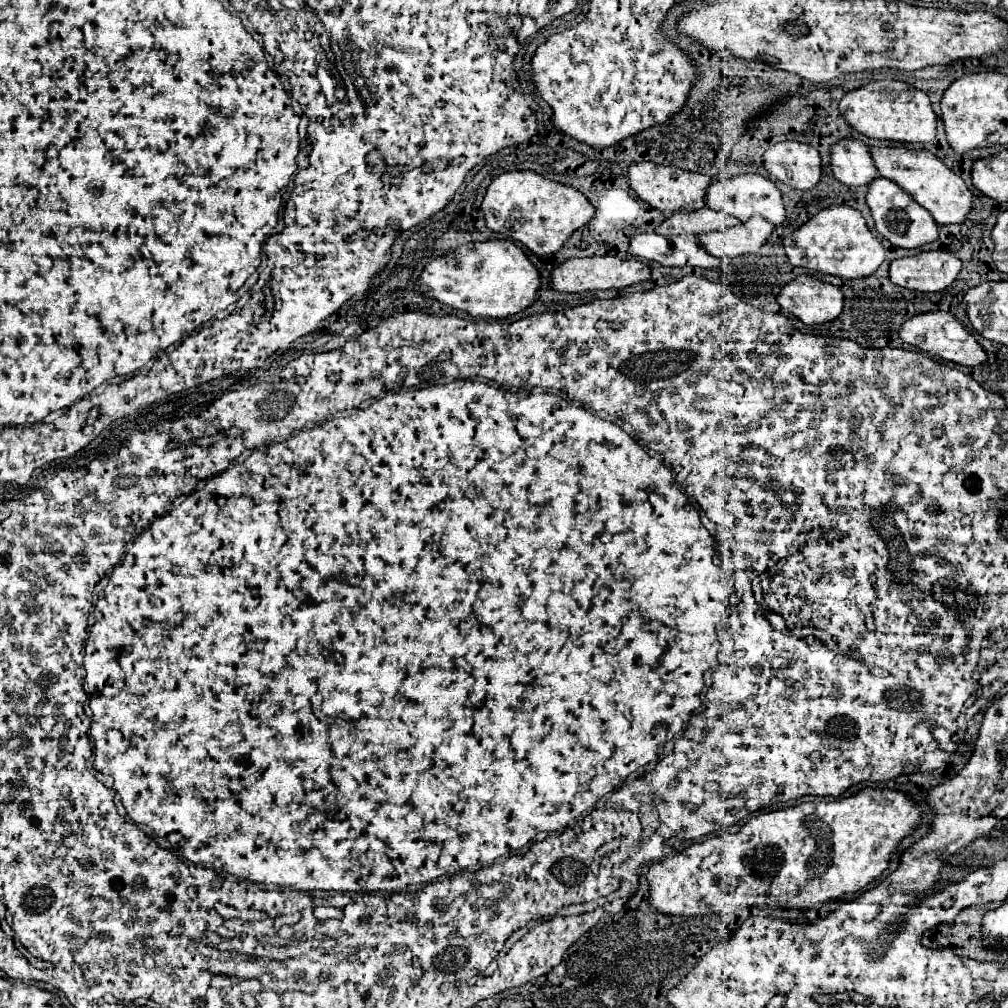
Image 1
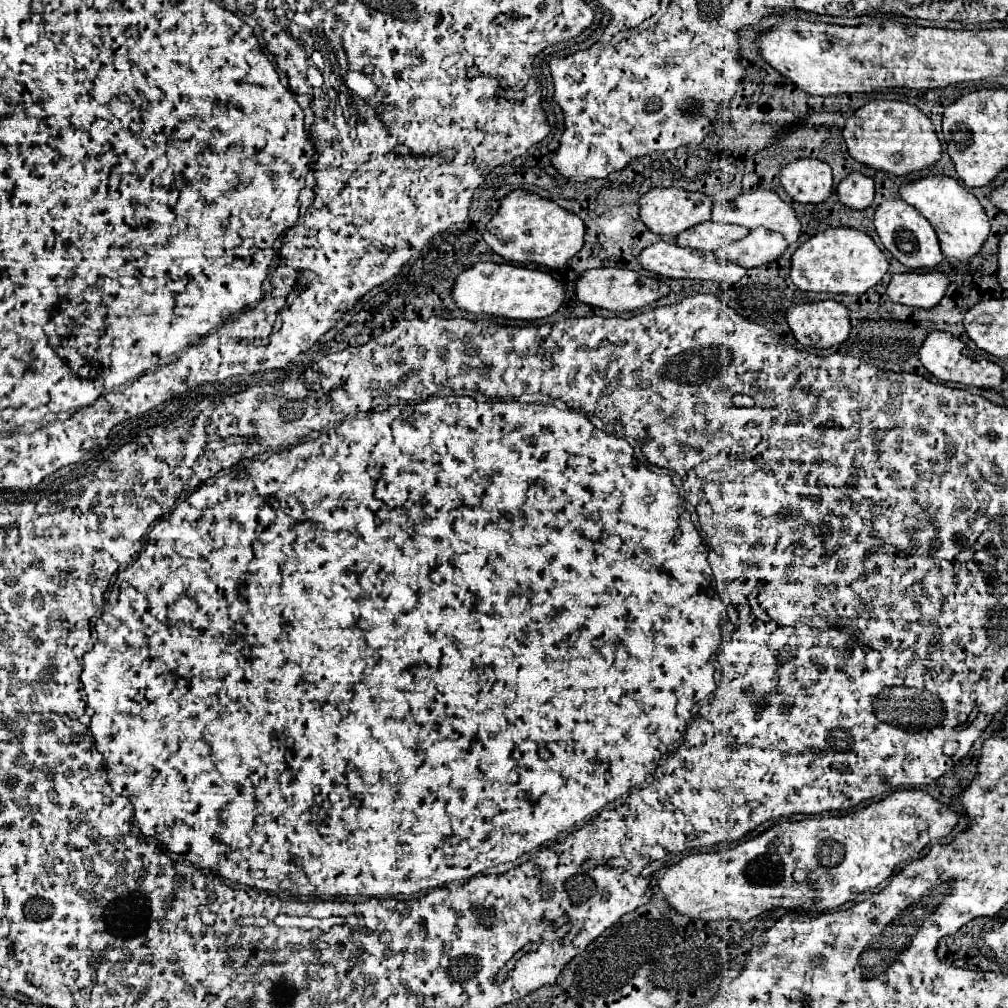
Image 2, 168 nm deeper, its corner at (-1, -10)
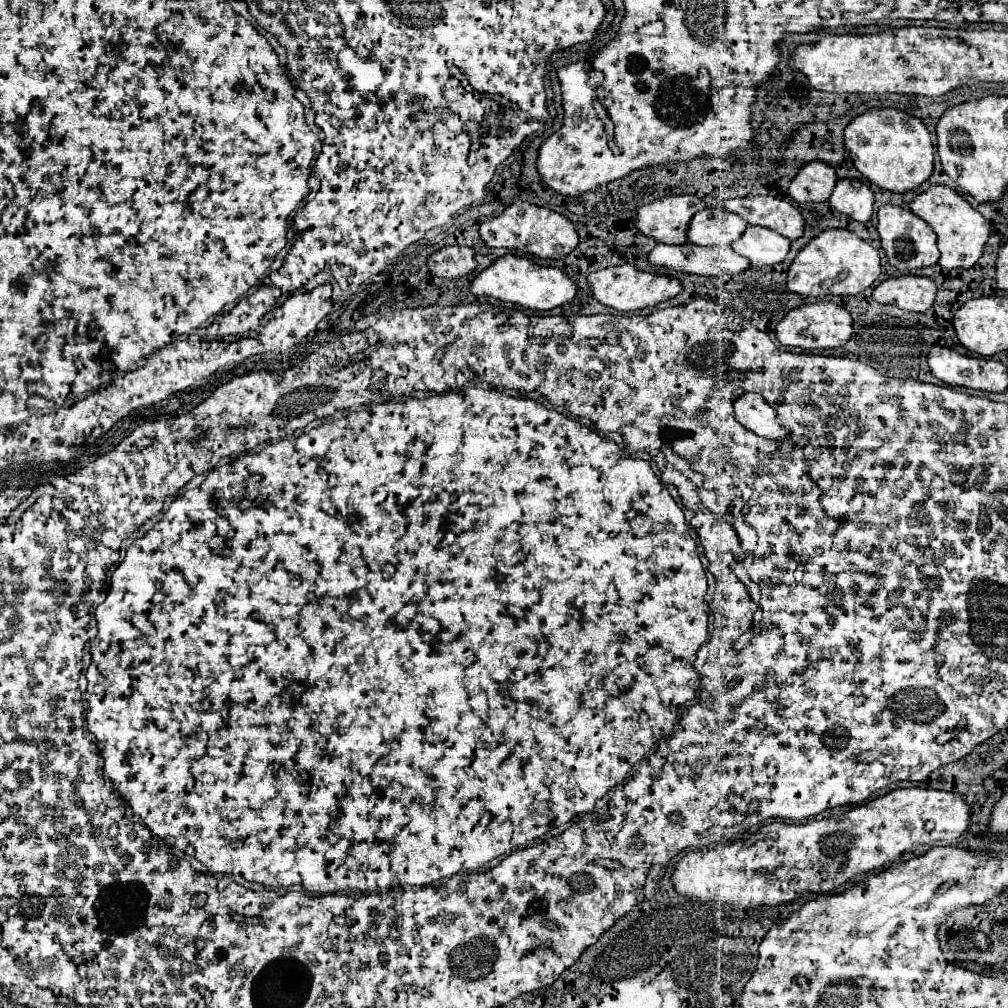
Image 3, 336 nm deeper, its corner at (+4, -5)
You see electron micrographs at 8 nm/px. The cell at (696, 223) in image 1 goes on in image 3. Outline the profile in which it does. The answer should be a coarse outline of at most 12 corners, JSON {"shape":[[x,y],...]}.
{"shape":[[723,206],[697,212],[687,240],[729,246],[747,222]]}

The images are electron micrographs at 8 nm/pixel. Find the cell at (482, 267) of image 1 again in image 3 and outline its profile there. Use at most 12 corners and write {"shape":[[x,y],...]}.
{"shape":[[507,254],[479,272],[475,296],[531,310],[571,302],[561,268]]}

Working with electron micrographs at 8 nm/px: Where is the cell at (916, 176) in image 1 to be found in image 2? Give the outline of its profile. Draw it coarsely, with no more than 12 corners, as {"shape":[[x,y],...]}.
{"shape":[[952,177],[902,183],[900,197],[930,221],[942,253],[968,261],[990,223]]}

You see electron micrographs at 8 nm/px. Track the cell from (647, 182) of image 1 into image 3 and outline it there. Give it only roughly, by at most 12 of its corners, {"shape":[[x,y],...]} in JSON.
{"shape":[[665,196],[637,208],[635,226],[655,242],[685,244],[705,202]]}

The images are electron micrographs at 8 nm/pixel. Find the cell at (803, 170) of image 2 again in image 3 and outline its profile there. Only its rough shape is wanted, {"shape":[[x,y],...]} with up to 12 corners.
{"shape":[[809,162],[793,178],[795,202],[825,202],[837,184],[825,162]]}

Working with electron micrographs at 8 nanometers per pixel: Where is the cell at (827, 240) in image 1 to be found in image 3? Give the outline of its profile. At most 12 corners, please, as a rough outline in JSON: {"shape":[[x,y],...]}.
{"shape":[[825,230],[793,260],[803,298],[855,296],[881,272],[879,252]]}

